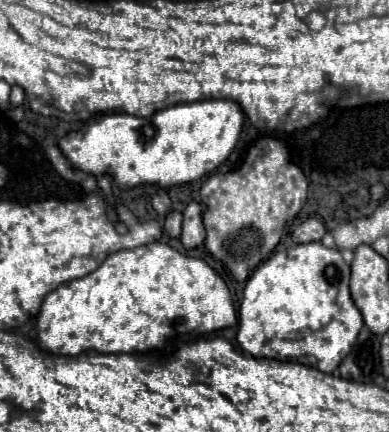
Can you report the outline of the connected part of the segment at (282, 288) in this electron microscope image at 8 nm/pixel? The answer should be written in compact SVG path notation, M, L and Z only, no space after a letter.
M322 242L298 244L270 254L248 278L244 298L240 302L240 326L238 342L252 356L266 356L278 360L294 360L304 366L314 366L326 374L332 374L342 358L352 350L360 328L364 326L362 314L350 298L348 290L350 266L344 262L340 250L328 248Z

